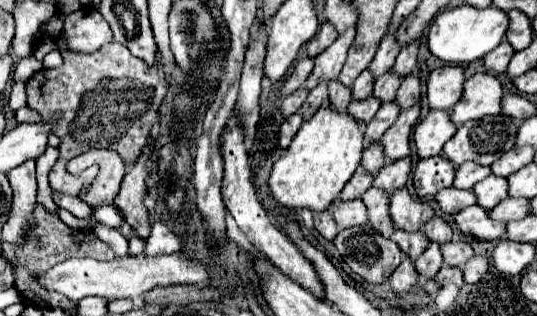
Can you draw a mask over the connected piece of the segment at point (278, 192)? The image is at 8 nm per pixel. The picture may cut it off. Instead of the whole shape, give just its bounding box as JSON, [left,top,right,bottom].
[269,106,363,212]

